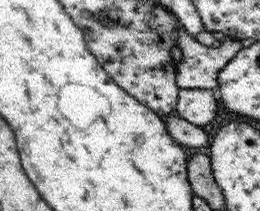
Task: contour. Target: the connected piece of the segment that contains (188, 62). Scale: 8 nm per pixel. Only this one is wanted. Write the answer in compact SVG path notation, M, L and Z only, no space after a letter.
M181 22L178 23L176 30L178 33L176 39L178 41L177 46L181 50L183 57L183 60L177 66L176 84L179 89L209 89L217 91L219 73L237 55L237 52L242 49L240 40L226 38L219 47L207 47L201 45L195 36L190 35Z

